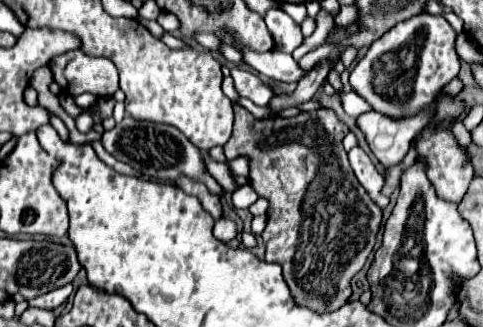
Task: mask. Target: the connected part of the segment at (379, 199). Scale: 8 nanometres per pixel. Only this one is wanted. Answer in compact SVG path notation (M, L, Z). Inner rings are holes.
M353 147L347 155L349 155L349 163L351 163L351 169L353 169L357 181L365 187L365 191L371 195L371 199L381 209L385 209L389 203L389 197L385 197L381 193L381 187L385 185L385 177L375 169L375 165L371 163L371 159L367 157L367 153L361 147Z

